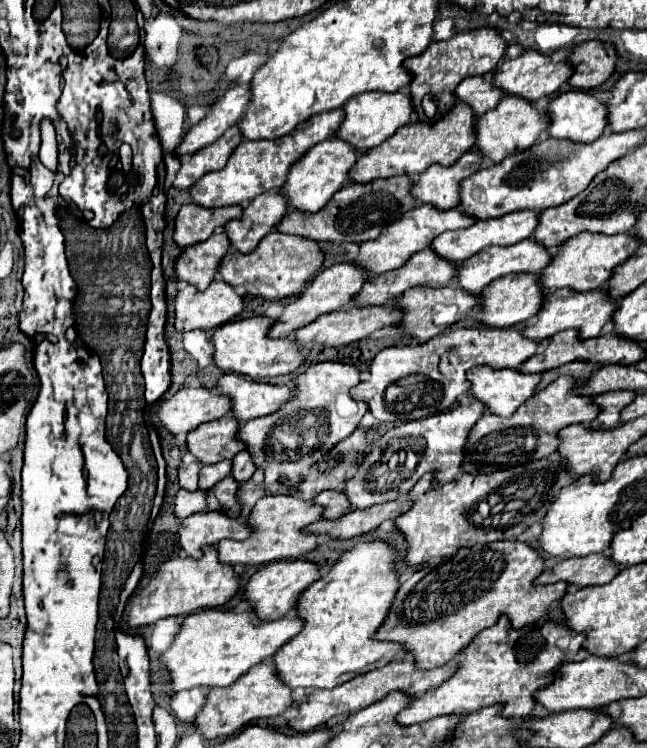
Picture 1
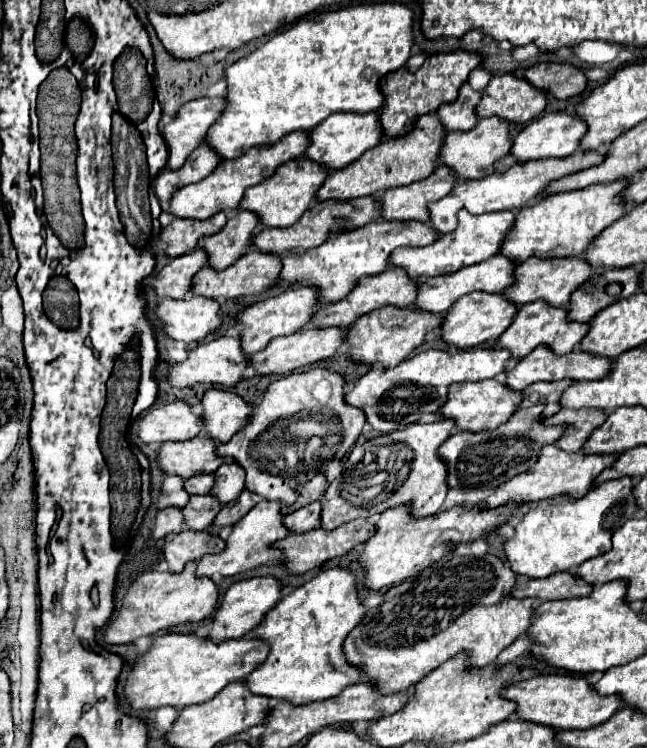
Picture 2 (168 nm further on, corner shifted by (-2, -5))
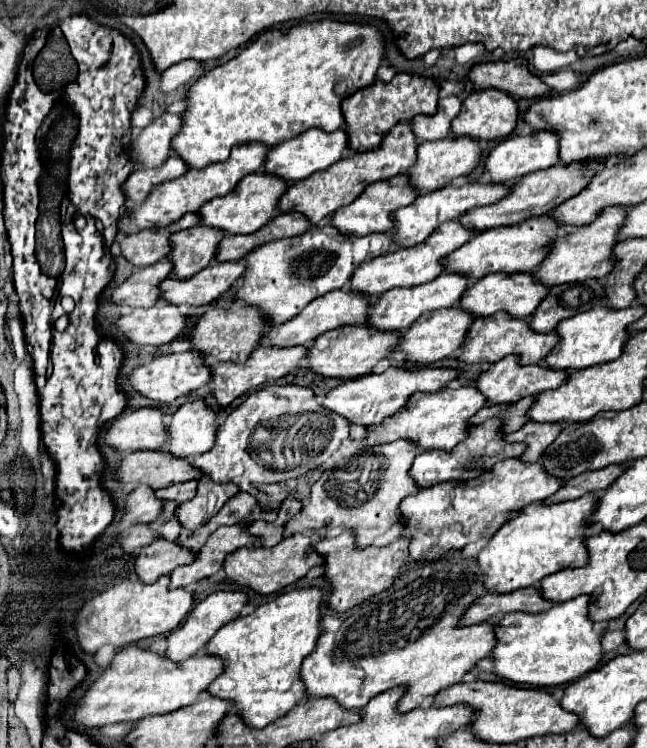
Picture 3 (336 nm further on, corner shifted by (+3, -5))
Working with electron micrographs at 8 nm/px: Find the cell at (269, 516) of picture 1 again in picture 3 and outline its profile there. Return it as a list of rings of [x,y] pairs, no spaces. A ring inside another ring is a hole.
[[[240,522],[234,526],[218,528],[208,542],[198,550],[196,560],[192,564],[180,566],[170,574],[170,588],[184,588],[202,578],[210,578],[212,574],[222,570],[222,560],[226,554],[236,552],[242,546],[256,546],[258,538],[248,534],[248,524]]]

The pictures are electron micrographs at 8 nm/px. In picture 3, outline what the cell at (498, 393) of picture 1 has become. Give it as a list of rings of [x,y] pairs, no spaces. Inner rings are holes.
[[[460,386],[456,390],[438,390],[432,394],[416,394],[408,400],[402,412],[390,416],[384,424],[368,426],[368,434],[364,438],[364,448],[394,442],[394,440],[410,440],[422,450],[452,450],[454,444],[462,442],[468,434],[468,420],[474,416],[486,398],[474,386]]]

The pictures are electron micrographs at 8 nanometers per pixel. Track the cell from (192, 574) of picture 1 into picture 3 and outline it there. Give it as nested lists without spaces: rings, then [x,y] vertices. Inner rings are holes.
[[[168,576],[158,578],[154,584],[124,580],[108,588],[106,592],[86,600],[74,618],[74,630],[80,648],[90,654],[104,644],[112,644],[114,648],[124,648],[142,638],[166,634],[178,628],[180,622],[192,610],[192,592],[186,592],[184,588],[172,590],[168,588],[168,582],[170,582]]]

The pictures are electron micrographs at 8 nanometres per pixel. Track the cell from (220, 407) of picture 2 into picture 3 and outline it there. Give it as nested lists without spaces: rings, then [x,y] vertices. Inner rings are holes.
[[[194,400],[194,402],[186,402],[182,404],[172,418],[166,424],[166,432],[168,432],[168,440],[164,450],[176,458],[192,458],[198,456],[202,452],[206,452],[208,448],[214,446],[214,438],[216,438],[216,426],[214,426],[214,412],[206,410],[206,404],[202,400]]]

